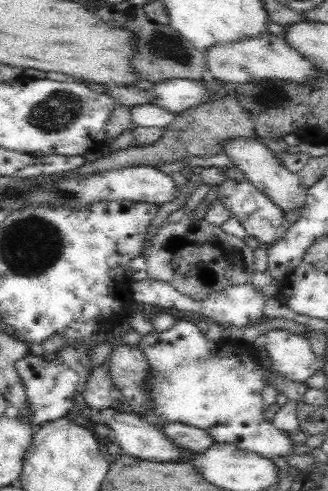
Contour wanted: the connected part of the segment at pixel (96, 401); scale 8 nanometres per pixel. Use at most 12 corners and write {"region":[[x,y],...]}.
{"region":[[105,364],[91,370],[82,389],[97,410],[112,405],[111,378]]}

